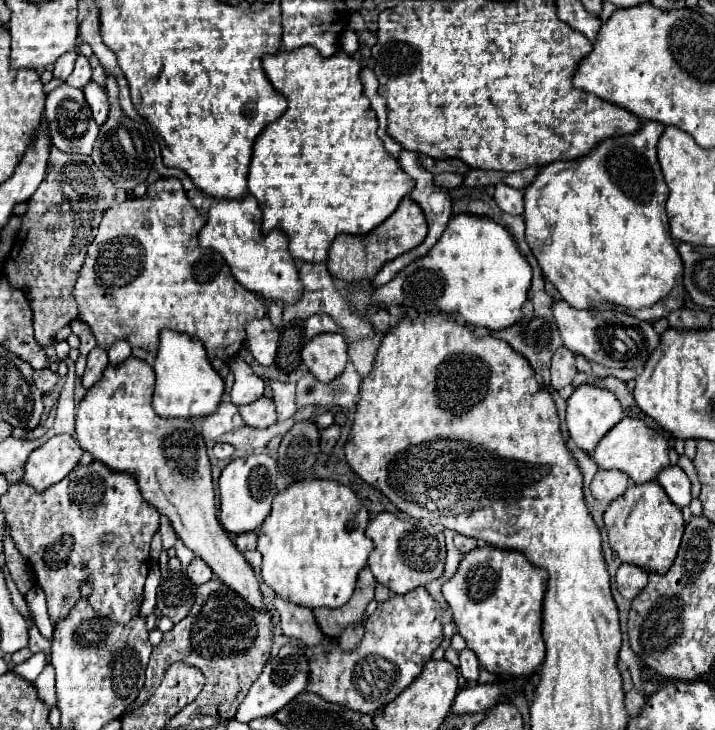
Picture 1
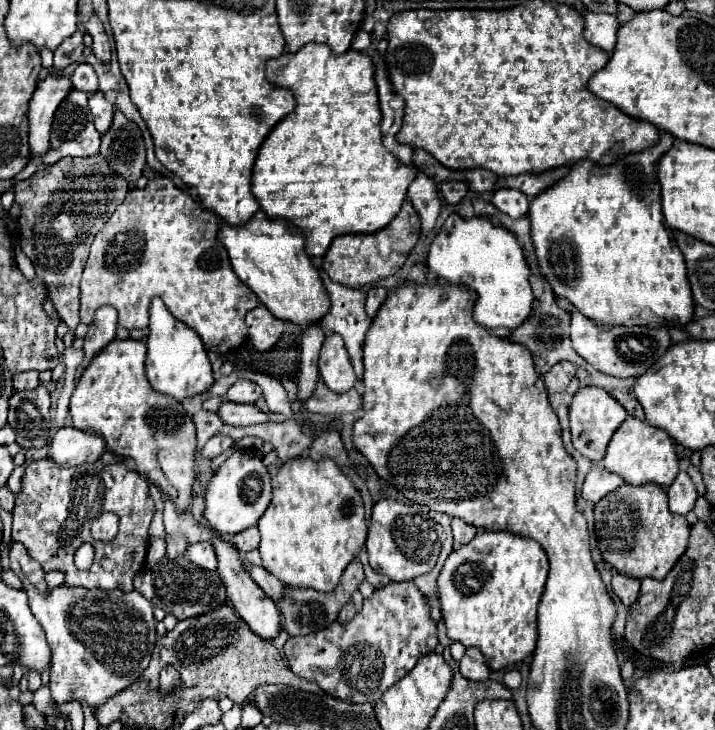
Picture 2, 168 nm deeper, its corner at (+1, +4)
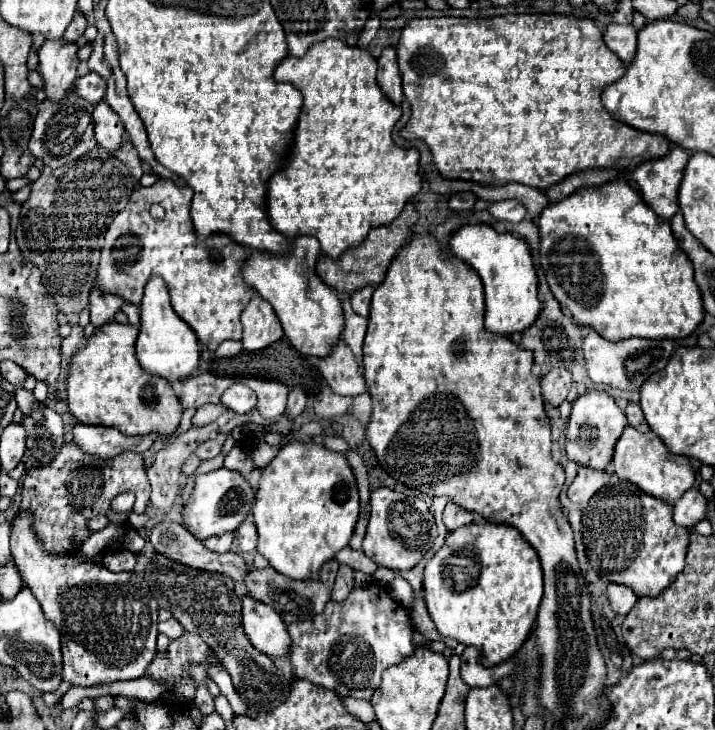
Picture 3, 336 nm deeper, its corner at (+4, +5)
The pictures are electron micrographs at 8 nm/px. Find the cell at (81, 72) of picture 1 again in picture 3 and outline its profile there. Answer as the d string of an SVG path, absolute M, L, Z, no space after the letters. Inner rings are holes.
M88 73L84 77L78 77L76 85L78 85L78 95L86 99L90 105L100 103L106 95L106 81L98 73Z

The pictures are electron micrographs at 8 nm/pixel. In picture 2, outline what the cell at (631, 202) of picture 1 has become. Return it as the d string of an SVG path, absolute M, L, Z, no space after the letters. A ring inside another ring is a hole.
M661 132L661 138L659 138L659 142L655 146L645 148L641 152L621 154L609 166L599 166L599 164L595 164L591 160L575 162L573 168L569 170L569 174L559 184L553 184L551 188L547 188L547 192L541 192L539 196L535 196L529 202L531 240L533 240L533 246L535 246L535 252L537 252L541 274L549 280L549 284L551 284L551 288L553 288L553 292L557 296L567 298L579 312L583 312L595 324L601 324L601 326L617 326L617 324L623 324L623 326L657 326L659 320L663 320L665 324L679 322L683 326L693 318L693 300L691 300L691 290L689 290L689 282L687 282L685 260L683 260L683 254L679 252L679 248L675 248L675 244L671 242L671 232L669 232L669 228L665 224L665 216L663 216L663 210L661 210L661 184L657 180L657 162L659 162L659 156L661 156L659 150L669 150L673 140L675 138L671 134Z

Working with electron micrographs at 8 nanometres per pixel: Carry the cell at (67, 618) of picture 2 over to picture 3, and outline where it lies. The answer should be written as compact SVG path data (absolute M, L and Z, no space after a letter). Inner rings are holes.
M22 511L12 519L10 547L20 575L40 601L46 619L50 619L62 635L64 681L72 685L92 687L124 679L140 679L148 663L156 655L158 637L158 603L140 591L128 589L128 581L136 573L112 573L92 561L80 563L72 553L52 555L44 551L34 531L34 515Z

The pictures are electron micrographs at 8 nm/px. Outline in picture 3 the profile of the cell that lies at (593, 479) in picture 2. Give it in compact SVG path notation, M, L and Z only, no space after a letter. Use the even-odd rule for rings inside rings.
M578 467L578 475L568 487L566 495L574 503L586 503L600 487L604 487L610 481L610 475L606 471L596 471L590 467Z

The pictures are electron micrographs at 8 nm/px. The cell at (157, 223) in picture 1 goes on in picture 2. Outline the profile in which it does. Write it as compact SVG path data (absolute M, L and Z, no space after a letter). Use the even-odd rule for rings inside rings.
M157 176L149 180L143 190L129 190L123 204L107 220L105 228L95 236L89 252L89 260L81 278L81 324L91 324L99 306L113 306L119 312L117 326L127 330L143 330L149 324L149 306L159 296L167 310L193 328L209 352L225 356L227 352L241 348L247 340L245 314L253 310L259 300L233 272L229 256L217 242L219 218L205 210L197 200L179 190L171 178Z

